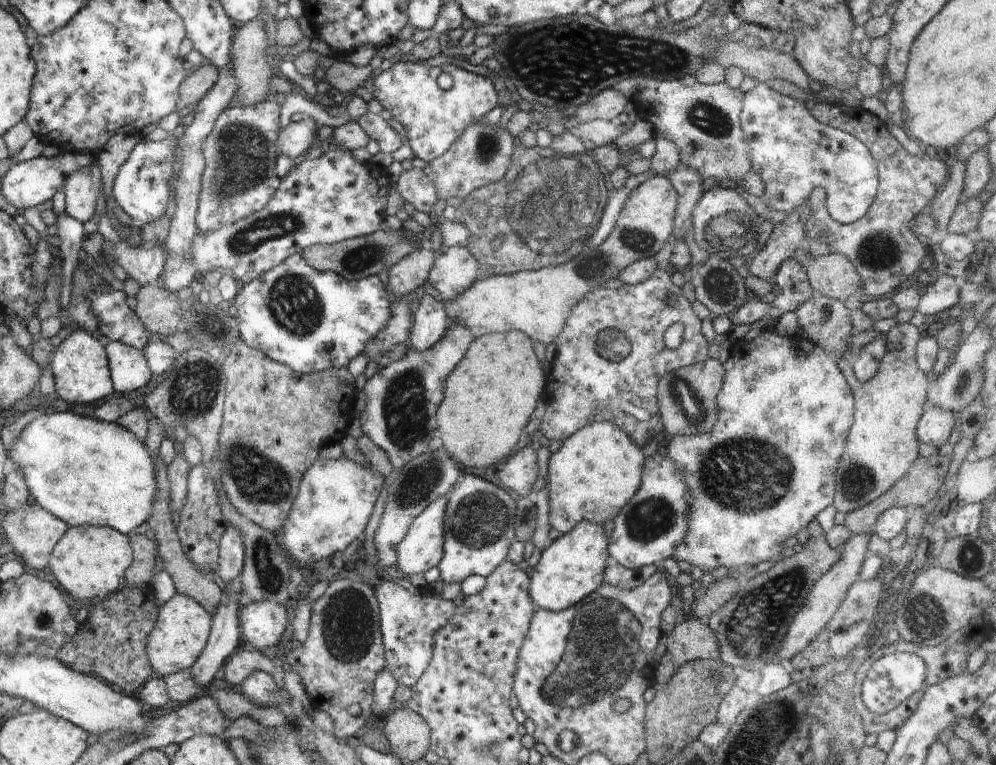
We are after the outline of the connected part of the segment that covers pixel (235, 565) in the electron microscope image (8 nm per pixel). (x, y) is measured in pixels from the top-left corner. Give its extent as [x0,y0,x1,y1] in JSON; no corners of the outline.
[215,526,244,583]

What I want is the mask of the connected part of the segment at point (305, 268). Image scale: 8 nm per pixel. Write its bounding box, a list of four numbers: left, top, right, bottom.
[235,253,389,375]

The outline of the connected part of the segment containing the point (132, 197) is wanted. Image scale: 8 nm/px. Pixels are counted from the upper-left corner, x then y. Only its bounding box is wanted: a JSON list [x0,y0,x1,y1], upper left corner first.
[111,138,176,225]

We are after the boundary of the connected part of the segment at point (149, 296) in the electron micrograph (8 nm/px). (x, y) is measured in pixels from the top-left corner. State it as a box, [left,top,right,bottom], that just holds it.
[134,284,181,336]

